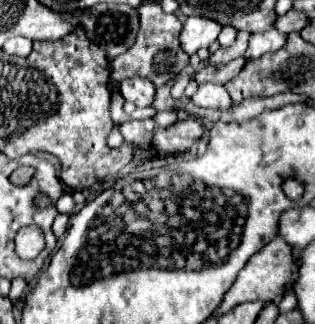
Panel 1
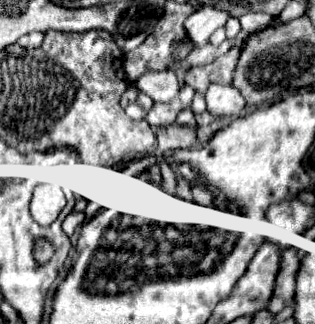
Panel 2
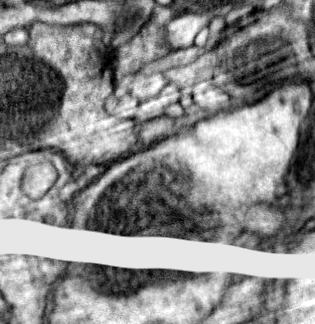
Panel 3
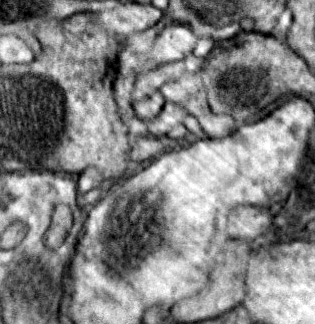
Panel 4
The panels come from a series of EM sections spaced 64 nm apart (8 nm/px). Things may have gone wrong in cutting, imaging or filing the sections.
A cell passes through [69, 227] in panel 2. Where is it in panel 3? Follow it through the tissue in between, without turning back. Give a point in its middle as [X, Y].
[77, 185]

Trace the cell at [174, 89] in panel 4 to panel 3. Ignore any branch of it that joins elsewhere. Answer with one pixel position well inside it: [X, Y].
[187, 76]

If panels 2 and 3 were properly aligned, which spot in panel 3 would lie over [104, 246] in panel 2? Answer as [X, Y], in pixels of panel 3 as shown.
[97, 215]

